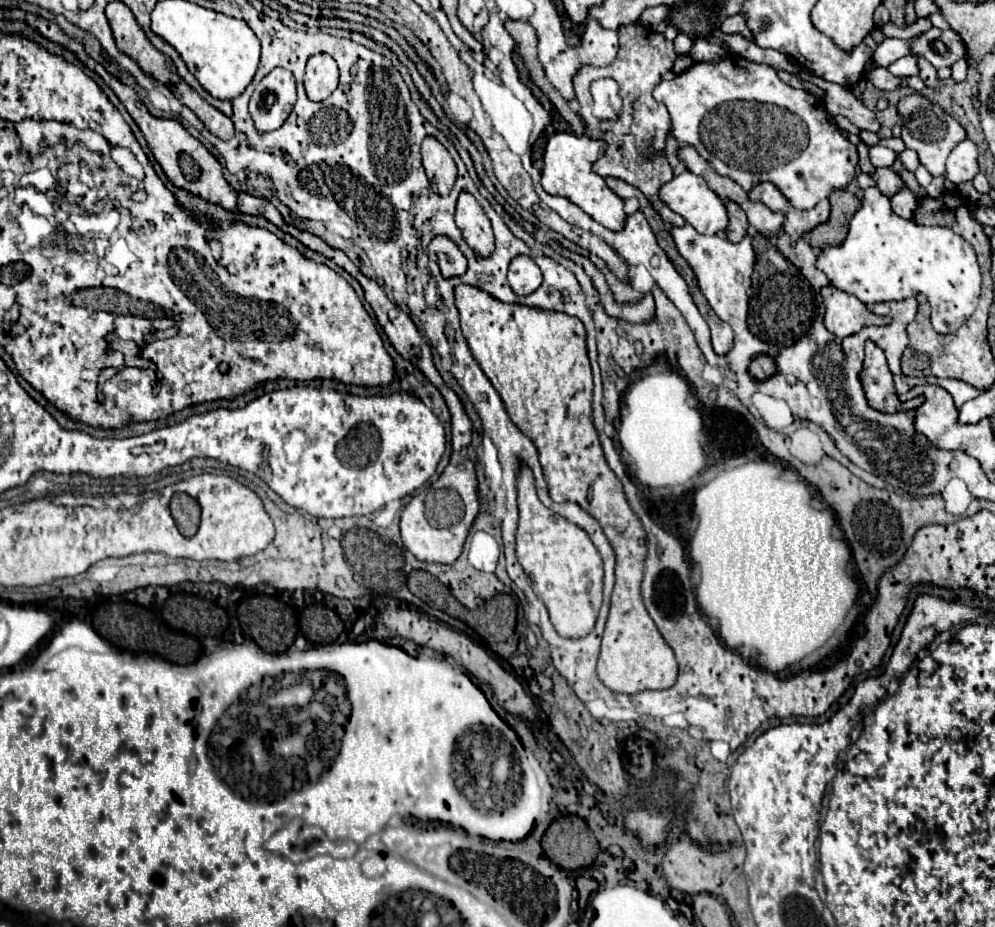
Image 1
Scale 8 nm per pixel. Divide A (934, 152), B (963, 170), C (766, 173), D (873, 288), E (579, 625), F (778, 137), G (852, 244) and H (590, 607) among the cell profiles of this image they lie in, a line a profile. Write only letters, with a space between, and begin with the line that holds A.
A
B
C F
D G
E H

